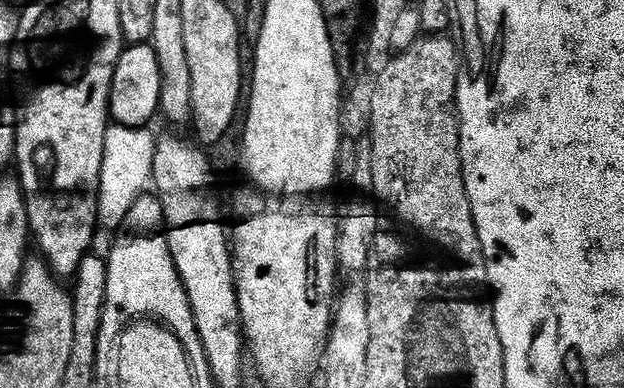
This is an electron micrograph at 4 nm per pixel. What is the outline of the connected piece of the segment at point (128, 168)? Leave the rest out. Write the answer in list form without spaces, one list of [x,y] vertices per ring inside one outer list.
[[[109,124],[102,144],[102,172],[98,184],[98,208],[96,209],[96,230],[92,233],[91,253],[108,255],[116,243],[120,226],[130,204],[145,193],[152,177],[154,156],[154,134],[144,126],[117,126]]]

